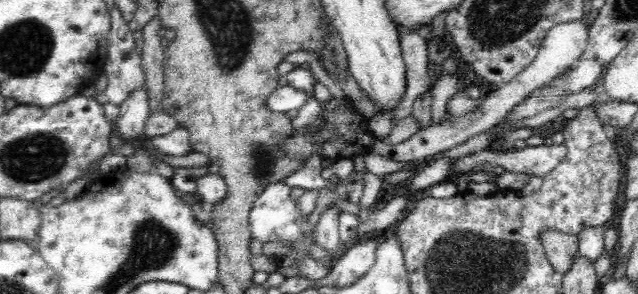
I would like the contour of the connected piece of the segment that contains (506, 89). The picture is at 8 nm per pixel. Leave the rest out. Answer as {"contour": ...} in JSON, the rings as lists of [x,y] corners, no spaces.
{"contour":[[[581,20],[558,23],[545,34],[535,59],[519,73],[517,77],[509,81],[509,83],[502,84],[496,90],[489,92],[476,110],[456,116],[456,118],[449,123],[434,123],[428,128],[419,130],[413,134],[410,139],[399,143],[399,145],[387,145],[385,142],[375,138],[370,151],[381,155],[384,159],[412,163],[419,162],[426,157],[461,145],[470,137],[477,135],[477,133],[487,131],[489,127],[493,127],[499,119],[503,119],[503,115],[507,115],[507,113],[509,113],[519,101],[523,101],[533,89],[547,84],[557,77],[557,75],[573,66],[577,59],[581,57],[585,45],[587,45],[587,26],[585,26]]]}

